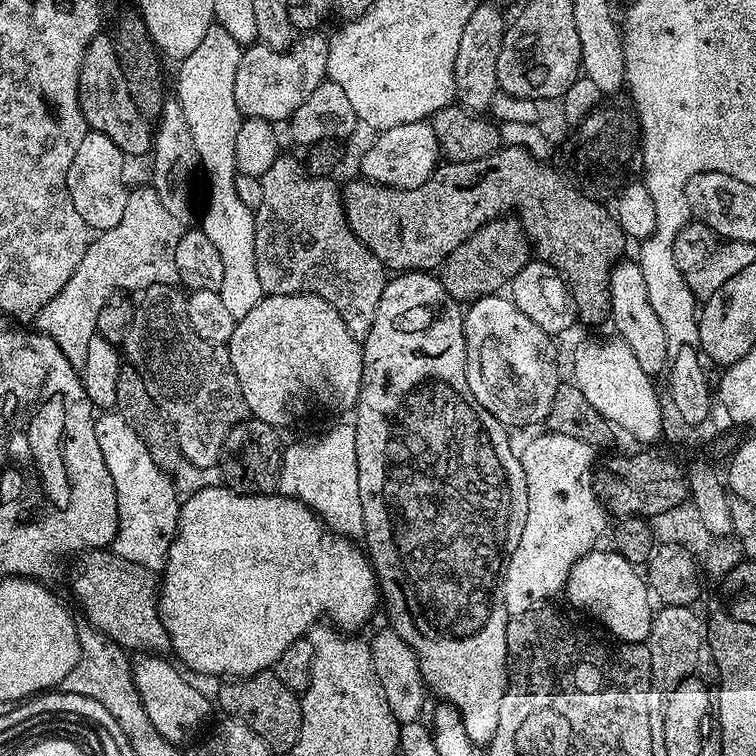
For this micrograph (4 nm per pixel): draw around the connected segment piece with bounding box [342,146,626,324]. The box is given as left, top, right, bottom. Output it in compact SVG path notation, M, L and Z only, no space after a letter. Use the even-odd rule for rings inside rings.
M501 146L494 154L474 158L474 162L441 163L429 180L410 190L381 188L379 184L371 184L369 180L355 178L342 188L344 213L353 234L380 259L385 269L396 274L439 269L445 258L458 250L458 246L462 246L462 242L466 242L466 238L470 238L486 222L498 220L505 214L514 214L523 226L535 255L557 268L561 278L568 283L579 319L588 324L596 324L603 316L605 319L610 308L610 266L625 255L624 231L615 215L609 209L607 212L596 198L587 191L579 192L550 165L535 158L537 157L525 148Z

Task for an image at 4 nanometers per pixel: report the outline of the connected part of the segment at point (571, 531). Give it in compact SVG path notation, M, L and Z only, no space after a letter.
M548 432L543 435L534 437L525 446L524 452L522 448L519 453L520 465L526 474L528 509L526 526L522 526L522 538L518 538L518 546L514 546L514 554L504 567L504 605L509 617L521 616L551 601L548 599L559 588L561 591L565 587L572 567L599 545L596 543L599 542L600 536L596 532L607 533L610 528L610 513L594 487L594 476L591 476L597 449L566 434Z

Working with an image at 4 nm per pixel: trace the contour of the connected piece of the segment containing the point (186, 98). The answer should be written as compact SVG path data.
M213 23L202 37L202 42L185 60L179 61L180 73L176 76L175 99L186 114L186 126L194 137L198 150L203 179L206 181L206 203L202 208L202 227L206 238L214 242L222 258L222 286L220 296L223 304L240 320L258 302L265 292L258 282L258 262L254 262L255 211L238 198L236 190L235 138L242 117L238 102L234 102L234 74L240 61L242 45L220 24Z

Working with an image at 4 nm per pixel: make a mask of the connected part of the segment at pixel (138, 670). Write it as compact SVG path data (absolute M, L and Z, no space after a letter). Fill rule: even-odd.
M156 654L137 655L132 660L134 686L142 698L146 718L150 718L154 730L158 730L158 734L162 734L166 742L184 746L187 740L194 739L203 730L204 723L208 720L208 700L171 659L164 659L168 658L161 658Z

